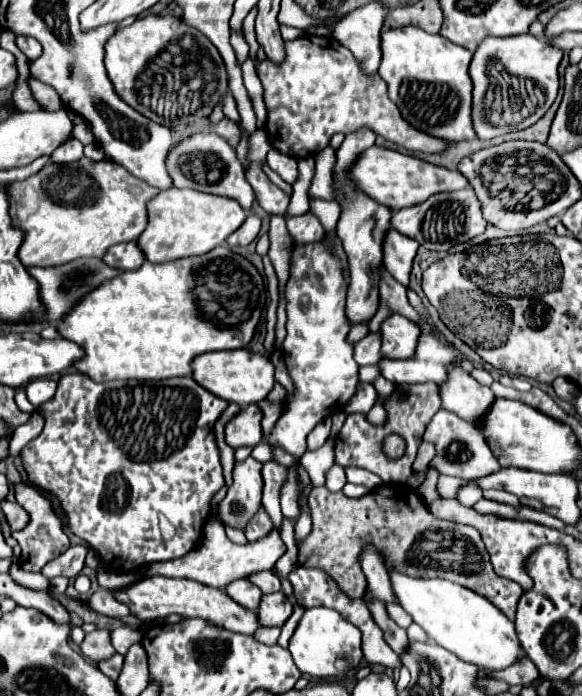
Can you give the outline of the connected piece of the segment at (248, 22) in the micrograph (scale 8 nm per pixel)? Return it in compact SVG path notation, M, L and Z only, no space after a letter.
M255 8L247 14L247 18L243 20L243 32L245 32L245 38L247 38L247 44L251 46L251 52L249 54L257 54L257 48L259 48L259 42L255 40L255 16L257 16L257 12L255 12Z

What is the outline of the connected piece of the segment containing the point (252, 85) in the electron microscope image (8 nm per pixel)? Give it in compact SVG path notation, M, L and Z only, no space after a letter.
M249 56L242 64L242 76L257 117L257 129L261 129L267 119L267 109L263 99L264 89L256 73L255 61Z

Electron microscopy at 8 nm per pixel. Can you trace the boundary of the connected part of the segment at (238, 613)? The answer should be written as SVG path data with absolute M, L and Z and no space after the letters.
M151 576L151 578L137 580L135 584L131 584L131 588L119 588L119 592L113 592L113 596L117 602L125 604L131 610L131 614L135 618L139 618L141 622L153 622L153 620L163 620L169 614L181 614L181 616L189 616L189 618L203 618L203 620L209 620L227 630L249 634L249 636L253 636L261 628L257 612L251 612L251 610L243 608L241 604L237 604L235 600L231 600L227 596L227 592L223 592L219 588L205 586L195 580Z

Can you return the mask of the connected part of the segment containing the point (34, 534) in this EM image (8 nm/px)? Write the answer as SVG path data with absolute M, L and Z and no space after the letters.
M15 484L15 498L17 502L27 510L29 514L29 524L21 530L21 532L13 532L11 536L17 540L17 544L21 546L21 558L19 558L19 566L23 570L29 572L41 572L43 564L47 564L49 560L57 558L59 554L63 554L69 548L69 538L65 534L63 522L59 520L59 516L55 514L51 502L41 496L41 492L29 484Z

